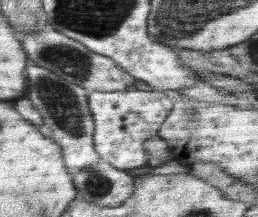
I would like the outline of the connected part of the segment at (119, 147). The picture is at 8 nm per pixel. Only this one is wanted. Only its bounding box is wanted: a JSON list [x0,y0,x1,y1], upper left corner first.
[88,88,174,171]

